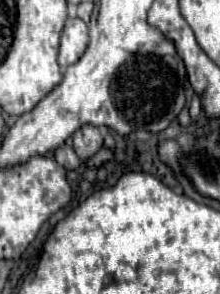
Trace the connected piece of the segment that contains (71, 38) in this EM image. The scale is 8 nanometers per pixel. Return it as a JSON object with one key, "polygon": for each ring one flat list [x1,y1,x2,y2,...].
{"polygon":[[69,18,65,22,65,30,61,36,59,66,67,68,69,64,75,64,81,58,81,54,85,52,87,42,89,42,87,24,81,18]]}

